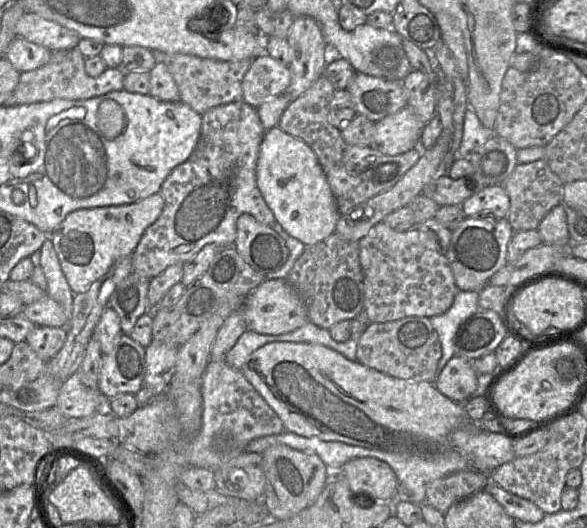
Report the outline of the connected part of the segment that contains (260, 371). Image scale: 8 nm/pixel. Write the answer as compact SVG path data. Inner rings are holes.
M297 342L267 343L248 356L247 361L245 362L241 371L245 378L281 419L285 431L307 438L318 438L322 441L342 442L348 445L359 446L372 450L431 458L445 452L450 448L449 434L453 430L457 429L458 427L477 427L473 421L467 417L464 410L464 404L457 403L441 394L433 383L404 380L390 376L374 368L363 365L358 361L350 361L335 350L319 344Z

